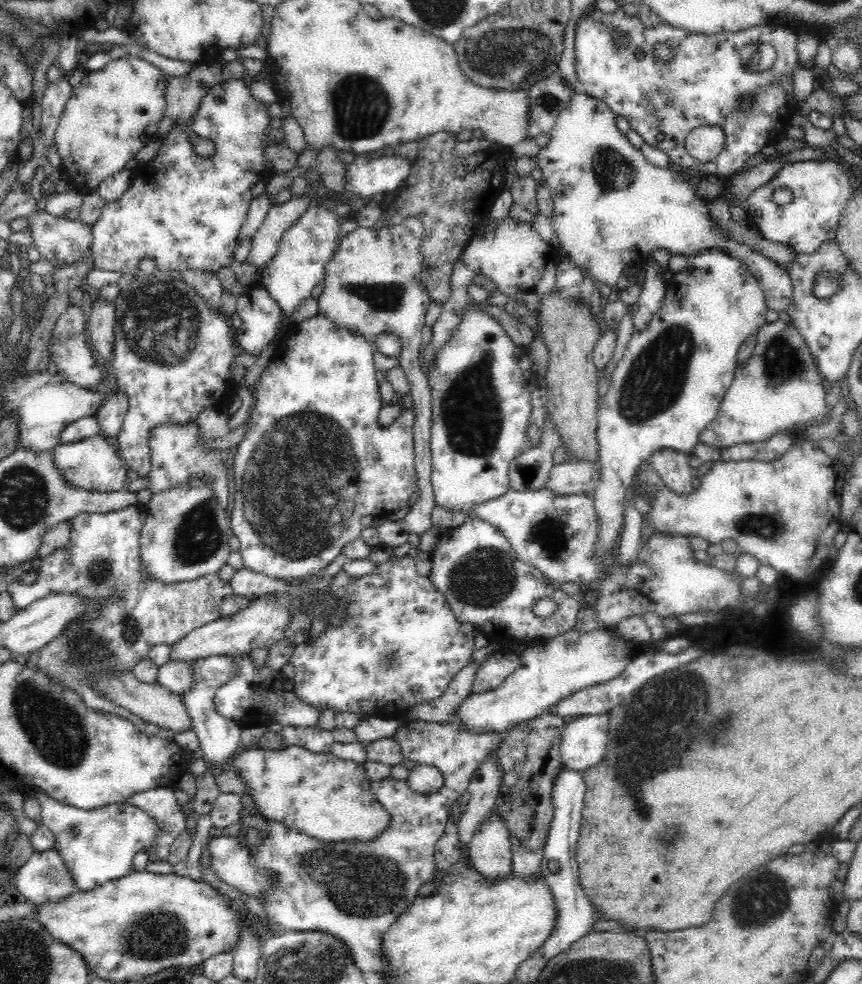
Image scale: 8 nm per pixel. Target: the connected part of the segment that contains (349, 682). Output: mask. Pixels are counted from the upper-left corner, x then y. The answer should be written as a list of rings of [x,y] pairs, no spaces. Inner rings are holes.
[[[406,555],[402,557],[394,557],[387,563],[379,564],[374,574],[355,578],[348,582],[345,591],[345,600],[347,600],[347,613],[343,618],[343,623],[339,627],[328,627],[316,642],[306,642],[302,645],[294,646],[291,664],[295,670],[295,678],[292,680],[295,695],[302,701],[306,702],[314,709],[322,712],[324,709],[332,708],[337,714],[342,712],[350,712],[354,715],[372,715],[372,717],[382,719],[400,719],[404,714],[404,710],[411,708],[416,704],[428,702],[428,700],[439,698],[448,684],[452,682],[458,672],[461,672],[470,664],[470,658],[474,650],[474,639],[465,636],[460,632],[460,623],[456,620],[454,613],[450,610],[450,605],[444,600],[444,596],[440,595],[440,591],[436,591],[436,587],[432,585],[432,581],[428,577],[423,577],[416,573],[415,561],[412,557]]]

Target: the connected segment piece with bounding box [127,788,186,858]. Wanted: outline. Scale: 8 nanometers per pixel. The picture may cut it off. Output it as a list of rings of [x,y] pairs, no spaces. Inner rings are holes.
[[[170,788],[146,790],[130,796],[128,804],[138,806],[159,824],[159,837],[153,846],[159,858],[166,858],[174,839],[186,830],[185,814],[180,811],[176,794]]]

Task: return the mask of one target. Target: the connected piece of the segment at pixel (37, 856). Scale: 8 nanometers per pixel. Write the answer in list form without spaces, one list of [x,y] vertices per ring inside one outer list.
[[[55,848],[36,851],[12,877],[18,892],[36,905],[58,902],[81,891]]]

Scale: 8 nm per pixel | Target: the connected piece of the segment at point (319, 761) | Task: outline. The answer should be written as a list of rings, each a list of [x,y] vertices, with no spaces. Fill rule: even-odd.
[[[296,745],[284,750],[241,749],[229,768],[240,774],[262,816],[306,836],[324,842],[372,840],[390,824],[390,815],[372,793],[364,763],[342,760],[331,750],[310,752]]]

